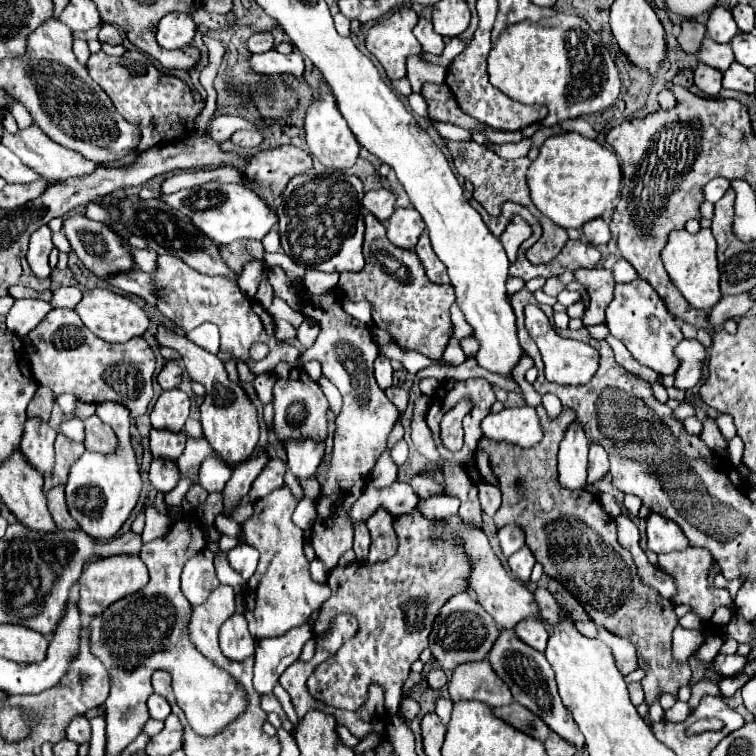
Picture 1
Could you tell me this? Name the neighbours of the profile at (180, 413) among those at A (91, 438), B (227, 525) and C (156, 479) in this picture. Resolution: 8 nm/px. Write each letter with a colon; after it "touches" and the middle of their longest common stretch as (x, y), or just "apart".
A: apart
B: apart
C: apart

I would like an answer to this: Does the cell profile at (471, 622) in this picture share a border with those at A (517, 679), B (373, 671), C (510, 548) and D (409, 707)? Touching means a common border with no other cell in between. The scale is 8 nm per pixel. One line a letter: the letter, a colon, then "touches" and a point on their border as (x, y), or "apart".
A: touches (492, 643)
B: touches (438, 612)
C: apart
D: apart

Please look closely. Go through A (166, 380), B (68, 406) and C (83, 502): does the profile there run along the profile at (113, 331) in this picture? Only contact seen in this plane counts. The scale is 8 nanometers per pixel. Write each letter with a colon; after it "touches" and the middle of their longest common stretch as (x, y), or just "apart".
A: apart
B: apart
C: apart

